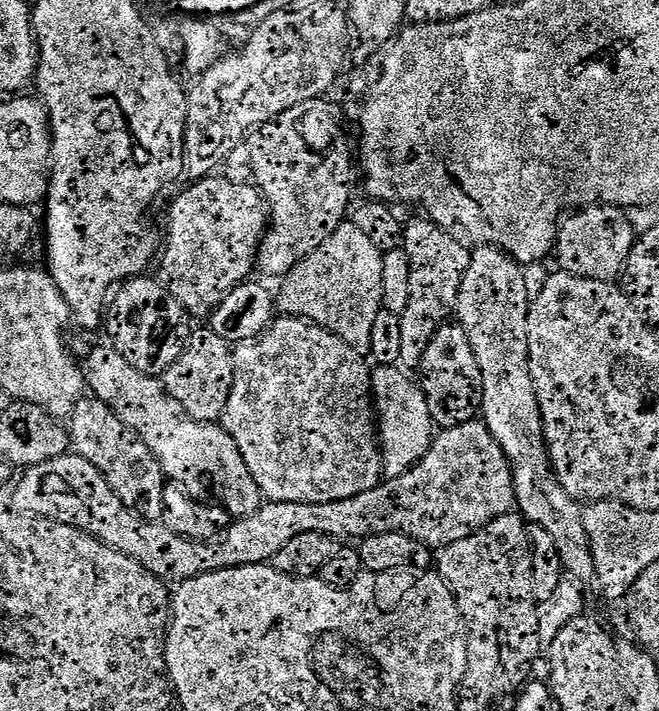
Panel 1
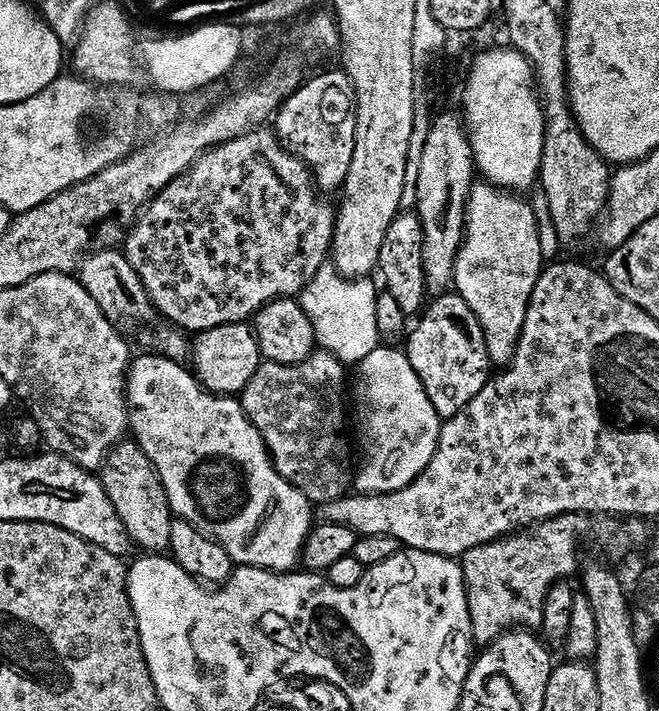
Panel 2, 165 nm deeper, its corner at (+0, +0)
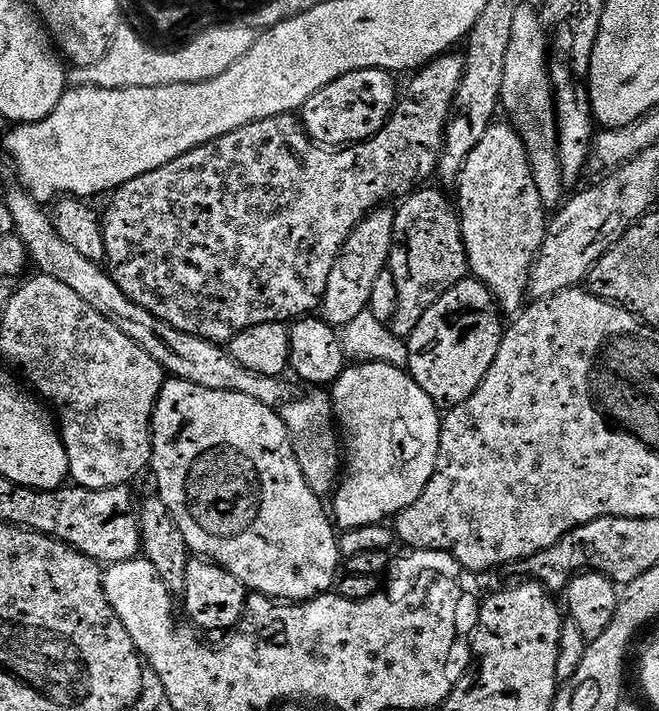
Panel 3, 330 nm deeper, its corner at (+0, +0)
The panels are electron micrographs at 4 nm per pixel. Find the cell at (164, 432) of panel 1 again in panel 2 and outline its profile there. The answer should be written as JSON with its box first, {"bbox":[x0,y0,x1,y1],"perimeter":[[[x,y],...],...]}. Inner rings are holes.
{"bbox":[128,354,314,574],"perimeter":[[[157,354],[137,355],[128,370],[128,426],[135,443],[139,444],[140,449],[145,452],[149,461],[156,468],[173,513],[179,519],[190,522],[200,532],[205,532],[212,540],[217,540],[226,550],[226,554],[230,554],[233,565],[246,568],[265,568],[268,572],[287,574],[301,563],[305,544],[314,527],[314,521],[312,521],[314,505],[311,500],[306,498],[306,494],[302,494],[302,490],[294,487],[278,471],[276,463],[272,460],[272,453],[269,452],[268,445],[264,442],[263,434],[257,430],[255,422],[249,418],[243,403],[236,396],[222,396],[215,392],[209,392],[183,363]]]}

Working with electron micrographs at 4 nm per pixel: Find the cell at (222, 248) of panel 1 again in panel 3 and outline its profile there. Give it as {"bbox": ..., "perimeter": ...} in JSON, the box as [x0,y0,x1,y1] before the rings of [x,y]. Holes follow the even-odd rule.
{"bbox":[102,54,464,345],"perimeter":[[[456,54],[437,56],[419,69],[409,79],[413,80],[409,82],[408,89],[404,92],[404,101],[401,104],[399,101],[395,105],[392,115],[384,124],[384,129],[377,136],[371,136],[369,140],[363,140],[360,144],[333,150],[331,147],[317,144],[315,140],[308,137],[303,123],[295,115],[275,116],[265,120],[255,120],[245,128],[239,128],[222,138],[214,138],[210,142],[200,144],[194,150],[174,158],[166,166],[126,182],[111,193],[109,200],[112,201],[109,202],[108,209],[102,212],[104,260],[108,275],[121,288],[123,294],[138,306],[144,307],[150,314],[156,315],[162,322],[186,334],[196,335],[200,339],[210,340],[219,345],[230,342],[239,332],[250,326],[295,322],[315,313],[321,307],[326,294],[326,282],[330,282],[330,270],[334,270],[334,262],[339,258],[352,231],[376,208],[387,205],[392,202],[388,200],[395,201],[417,186],[423,185],[427,181],[424,179],[431,172],[433,175],[437,171],[438,161],[444,149],[444,131],[449,118],[452,117],[452,107],[464,73],[463,55],[452,55]]]}

